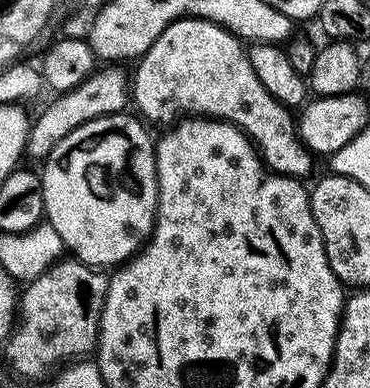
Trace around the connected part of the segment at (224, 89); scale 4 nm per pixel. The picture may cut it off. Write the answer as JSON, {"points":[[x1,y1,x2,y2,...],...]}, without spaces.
{"points":[[178,18,176,22,169,24,169,28,165,28,165,32,161,32,161,36,157,36,153,45,138,59,136,66,139,67,135,74,133,70,129,94,133,99,133,106,136,106,134,109,148,123,156,122,159,128,167,128,188,116,219,118,222,122,232,122,254,142,264,166,272,174,306,179,306,174,311,170,313,155,299,138,296,115,282,102,278,102,267,91,265,84,261,84,261,80,257,80,257,72,253,72,251,55,245,49,244,43,224,26,218,26,204,18]]}

